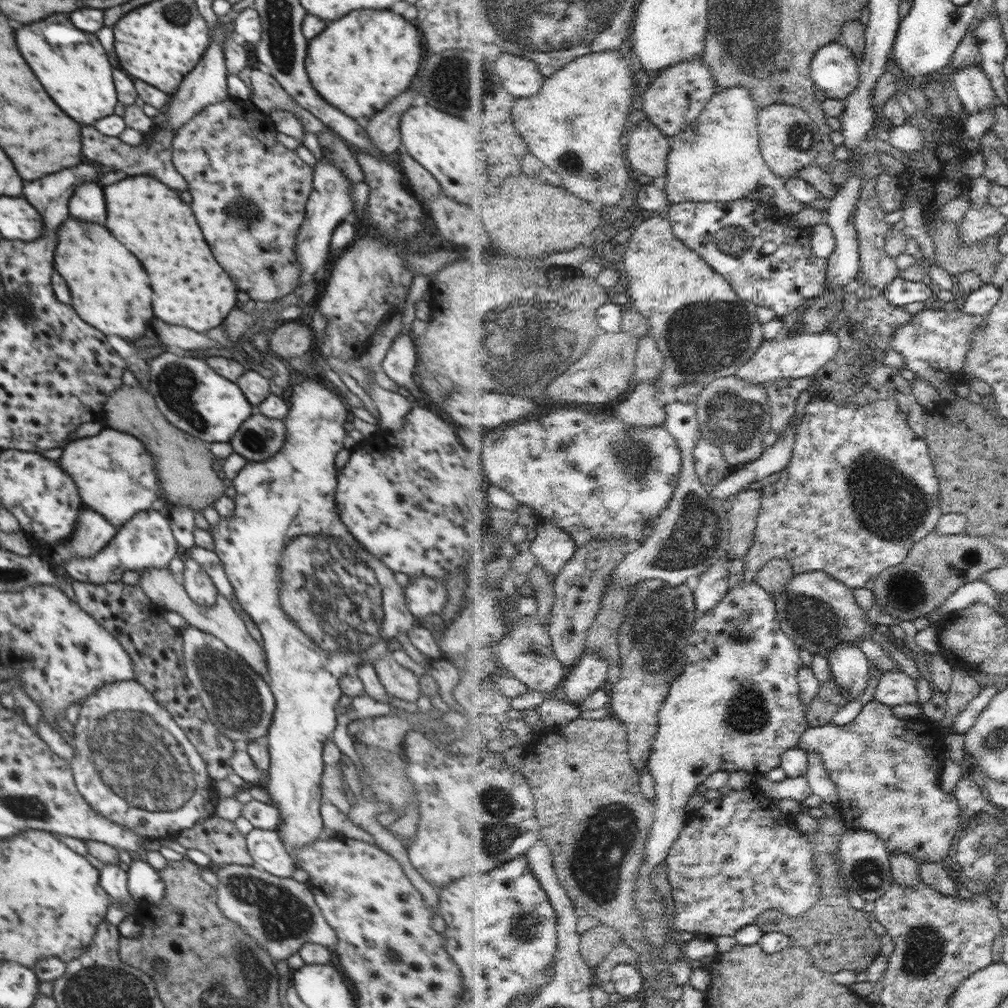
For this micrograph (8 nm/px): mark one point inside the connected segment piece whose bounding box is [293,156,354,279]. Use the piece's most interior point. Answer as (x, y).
(329, 203)

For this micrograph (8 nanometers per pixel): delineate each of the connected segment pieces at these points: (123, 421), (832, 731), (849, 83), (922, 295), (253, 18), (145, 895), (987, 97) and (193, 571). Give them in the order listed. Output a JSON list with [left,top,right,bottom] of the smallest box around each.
[[103,385,226,513],[800,699,960,864],[813,41,861,99],[887,277,936,306],[233,8,261,69],[127,859,165,904],[948,65,996,115],[181,558,219,608]]

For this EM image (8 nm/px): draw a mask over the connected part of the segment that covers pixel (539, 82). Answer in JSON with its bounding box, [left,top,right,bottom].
[493,52,546,98]

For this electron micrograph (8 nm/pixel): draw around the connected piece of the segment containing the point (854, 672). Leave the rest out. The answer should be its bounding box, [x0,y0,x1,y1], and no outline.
[829,642,873,701]

